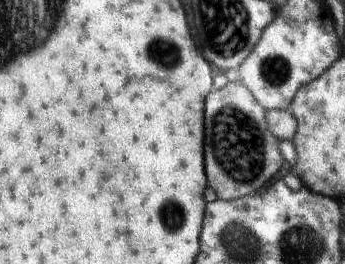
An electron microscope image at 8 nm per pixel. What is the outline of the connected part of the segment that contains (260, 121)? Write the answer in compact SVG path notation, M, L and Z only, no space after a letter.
M228 83L220 91L210 91L206 97L206 111L204 111L204 169L208 187L216 191L220 199L238 199L253 192L263 190L268 182L278 174L284 163L279 150L279 139L276 139L268 129L265 109L252 97L252 93L240 83Z

